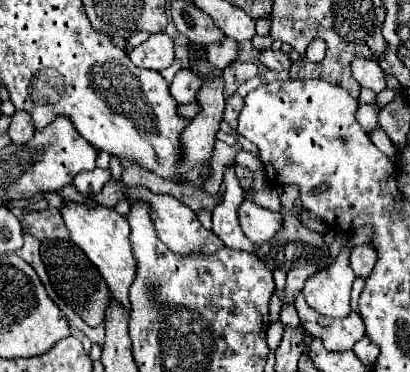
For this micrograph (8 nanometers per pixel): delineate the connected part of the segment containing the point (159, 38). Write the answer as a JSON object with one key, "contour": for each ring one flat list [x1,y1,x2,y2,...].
{"contour":[[167,33,151,35,145,43,135,47,133,51,129,51,129,57,131,57,131,61,137,67,145,67,145,69,153,69,153,71,163,71,175,59,173,39]]}

